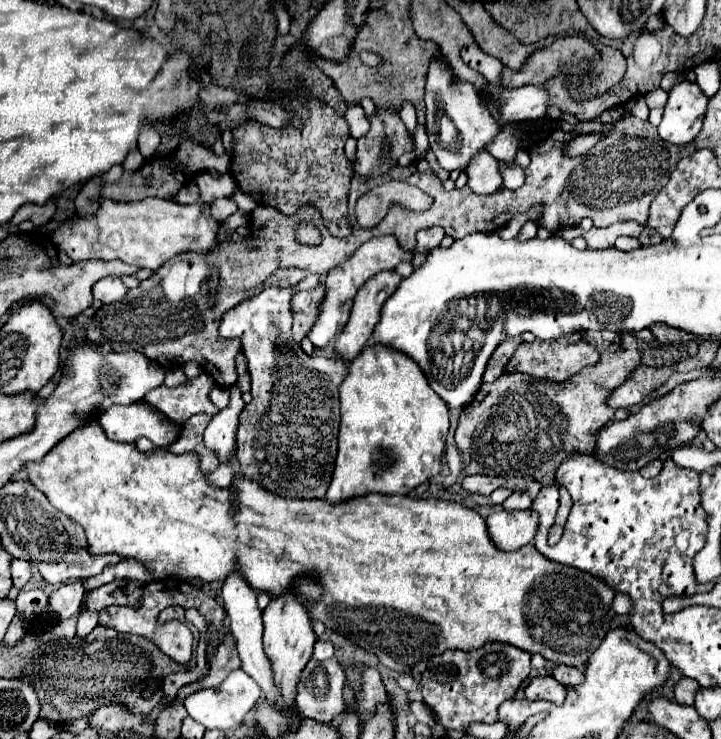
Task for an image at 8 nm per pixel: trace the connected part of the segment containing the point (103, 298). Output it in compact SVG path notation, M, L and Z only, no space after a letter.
M119 278L99 280L99 284L95 284L95 288L93 288L95 300L99 300L99 302L103 302L103 304L117 302L117 300L121 300L127 292L129 292L129 288L127 288Z

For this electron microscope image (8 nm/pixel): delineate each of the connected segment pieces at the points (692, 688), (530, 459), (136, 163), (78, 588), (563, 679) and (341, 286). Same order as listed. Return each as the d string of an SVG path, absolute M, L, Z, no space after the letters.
M683 676L683 678L677 682L677 686L675 686L675 700L677 700L679 704L689 704L689 706L691 706L697 688L699 688L699 684L697 684L695 680Z
M621 334L621 338L601 352L601 360L595 366L583 368L579 374L563 382L551 382L533 378L529 374L503 374L493 384L479 388L471 404L461 412L461 420L455 432L455 442L463 458L465 474L489 474L489 476L533 476L541 484L555 484L555 468L573 450L591 454L595 448L595 428L609 424L615 410L607 408L605 398L617 388L629 372L641 366L637 342L631 334Z
M133 148L133 150L127 154L127 160L123 162L123 168L125 168L125 170L137 170L141 164L143 164L143 156L141 156L141 152L139 152L137 148Z
M81 582L63 584L59 590L49 594L49 606L53 612L57 612L61 616L61 620L67 620L79 612L83 594L85 594L85 588Z
M559 664L555 670L553 670L553 678L559 680L563 686L575 686L579 682L583 682L583 672L573 668L573 666L563 666Z
M383 236L383 238L373 238L373 240L369 240L369 242L363 244L347 262L339 264L337 268L333 268L333 270L325 276L325 296L323 296L323 302L321 302L321 308L319 308L319 318L317 318L315 326L311 328L311 332L307 334L307 338L311 340L311 344L317 346L317 348L327 346L329 340L331 340L333 336L337 336L337 334L345 328L357 290L359 290L369 278L373 278L377 272L393 270L399 262L407 262L407 260L413 260L411 252L399 248L399 242L397 242L393 236Z

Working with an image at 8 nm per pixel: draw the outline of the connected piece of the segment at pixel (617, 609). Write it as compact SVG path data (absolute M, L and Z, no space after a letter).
M617 593L611 608L618 615L627 614L631 609L631 599L627 594Z

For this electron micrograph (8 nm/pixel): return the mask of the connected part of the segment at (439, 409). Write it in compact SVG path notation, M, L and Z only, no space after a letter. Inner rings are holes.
M379 342L365 344L359 356L349 364L347 378L339 388L339 402L337 460L333 480L325 496L329 502L341 502L369 492L409 494L419 484L441 472L441 456L449 430L449 410L447 404L433 392L417 362L407 358L407 354Z

